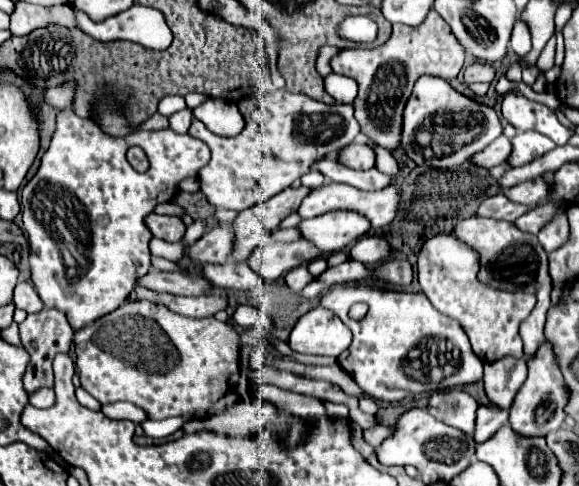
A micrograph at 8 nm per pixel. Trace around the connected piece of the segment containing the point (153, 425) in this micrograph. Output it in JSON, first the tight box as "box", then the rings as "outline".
{"box":[143,416,189,438],"outline":[[[179,416],[179,418],[165,418],[165,420],[147,420],[143,426],[145,434],[151,438],[165,438],[171,436],[175,430],[179,430],[189,418],[187,416]]]}

